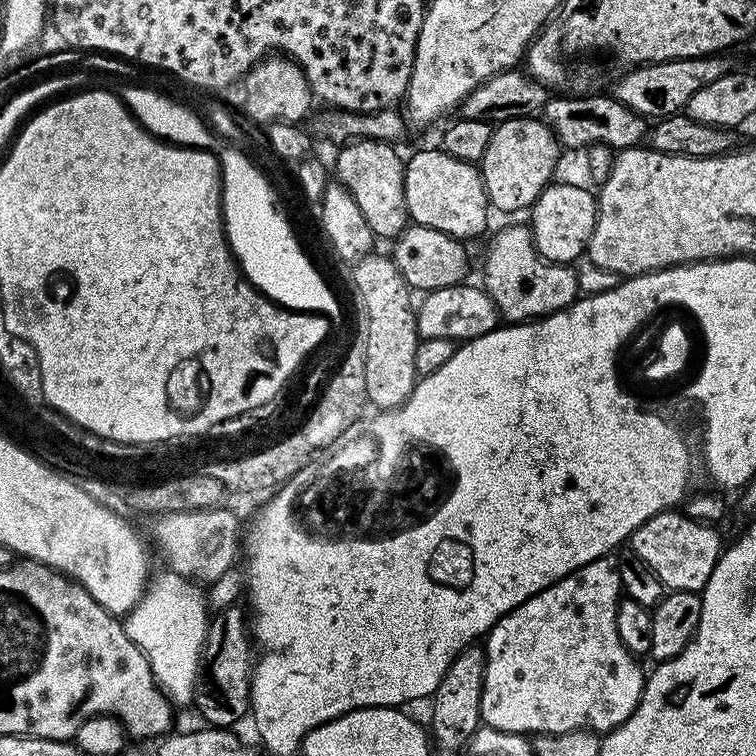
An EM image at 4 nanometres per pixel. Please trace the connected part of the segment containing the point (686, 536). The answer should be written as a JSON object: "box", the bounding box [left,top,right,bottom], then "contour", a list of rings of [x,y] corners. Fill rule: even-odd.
{"box":[630,510,722,593],"contour":[[[669,510],[654,514],[630,538],[631,555],[642,558],[654,574],[663,582],[665,589],[674,592],[703,593],[710,574],[722,551],[720,536],[711,523],[696,521],[688,517],[684,510]]]}

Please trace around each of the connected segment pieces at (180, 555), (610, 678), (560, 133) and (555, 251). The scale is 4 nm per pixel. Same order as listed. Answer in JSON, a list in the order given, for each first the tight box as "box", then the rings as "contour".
[{"box":[151,506,242,586],"contour":[[[221,506],[218,508],[211,508],[210,510],[198,510],[197,512],[162,512],[159,513],[155,517],[156,520],[152,524],[152,540],[151,543],[154,545],[156,543],[156,548],[158,551],[161,552],[162,555],[164,555],[164,560],[169,569],[173,572],[177,572],[180,576],[184,576],[187,580],[194,580],[197,584],[201,586],[207,586],[215,582],[218,578],[222,578],[222,574],[226,574],[227,572],[233,571],[234,565],[232,564],[236,560],[236,552],[238,556],[238,547],[241,545],[242,542],[242,536],[241,533],[236,533],[236,531],[239,530],[240,524],[238,521],[236,521],[236,516],[232,512],[227,512],[227,507]]]},{"box":[480,555,646,736],"contour":[[[611,555],[603,556],[586,566],[582,566],[578,570],[574,570],[574,574],[554,582],[546,590],[542,590],[538,594],[534,594],[526,602],[522,602],[522,606],[518,606],[510,614],[503,616],[490,629],[486,637],[486,643],[483,645],[484,681],[482,682],[482,710],[480,711],[481,721],[487,727],[499,732],[547,734],[550,736],[564,735],[567,732],[582,731],[584,729],[597,734],[607,734],[618,726],[622,726],[622,722],[626,722],[626,718],[630,718],[630,714],[634,714],[634,710],[642,698],[646,672],[645,669],[640,669],[641,661],[633,656],[631,652],[628,652],[626,646],[622,646],[622,638],[618,638],[616,608],[621,602],[622,593],[618,570],[616,569],[617,561],[612,559]]]},{"box":[542,94,646,150],"contour":[[[560,94],[544,103],[542,120],[565,149],[591,149],[591,144],[605,144],[611,150],[637,147],[646,136],[645,117],[630,110],[615,95],[573,96]]]},{"box":[530,182,597,265],"contour":[[[555,182],[549,184],[530,209],[530,215],[532,215],[532,222],[530,221],[532,241],[541,259],[552,264],[563,265],[571,265],[573,262],[579,261],[585,255],[588,239],[592,236],[592,231],[596,225],[597,203],[597,197],[589,189]]]}]

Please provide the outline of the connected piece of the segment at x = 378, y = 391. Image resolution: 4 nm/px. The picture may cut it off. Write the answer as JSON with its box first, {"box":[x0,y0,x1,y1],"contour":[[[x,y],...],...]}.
{"box":[352,254,421,410],"contour":[[[369,254],[355,261],[352,268],[352,288],[356,291],[356,312],[360,315],[360,324],[364,327],[362,343],[366,354],[366,394],[368,403],[376,410],[396,410],[408,404],[408,395],[416,388],[416,345],[421,337],[416,331],[416,312],[413,293],[404,283],[398,266],[391,255],[376,256]]]}

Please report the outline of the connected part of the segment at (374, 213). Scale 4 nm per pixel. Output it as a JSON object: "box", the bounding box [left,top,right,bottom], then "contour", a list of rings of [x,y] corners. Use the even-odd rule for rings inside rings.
{"box":[334,140,410,241],"contour":[[[354,140],[339,149],[334,164],[334,176],[339,184],[350,194],[354,194],[354,202],[358,202],[358,210],[362,210],[362,218],[370,225],[370,230],[381,241],[391,241],[409,227],[410,221],[406,210],[406,194],[404,193],[405,161],[395,152],[393,145],[387,140]]]}

